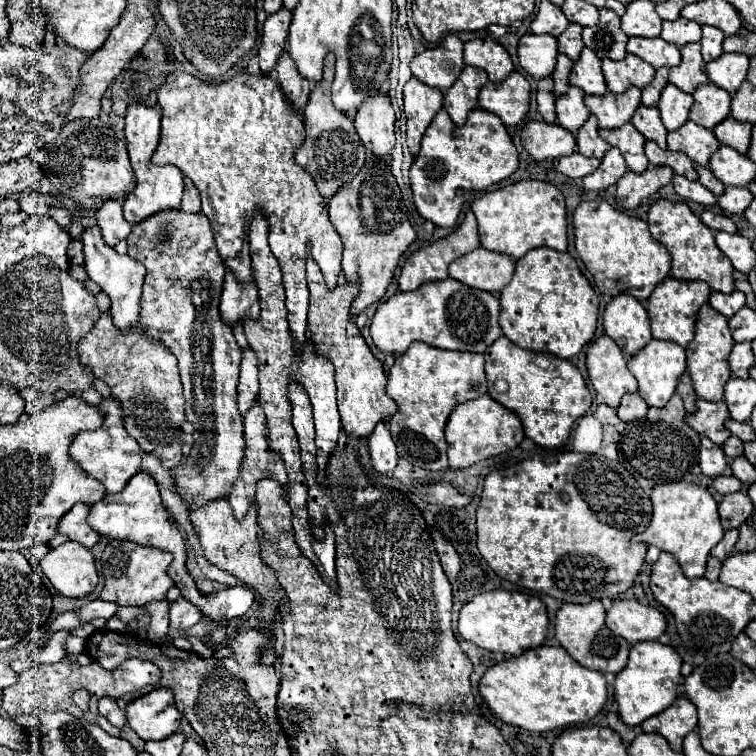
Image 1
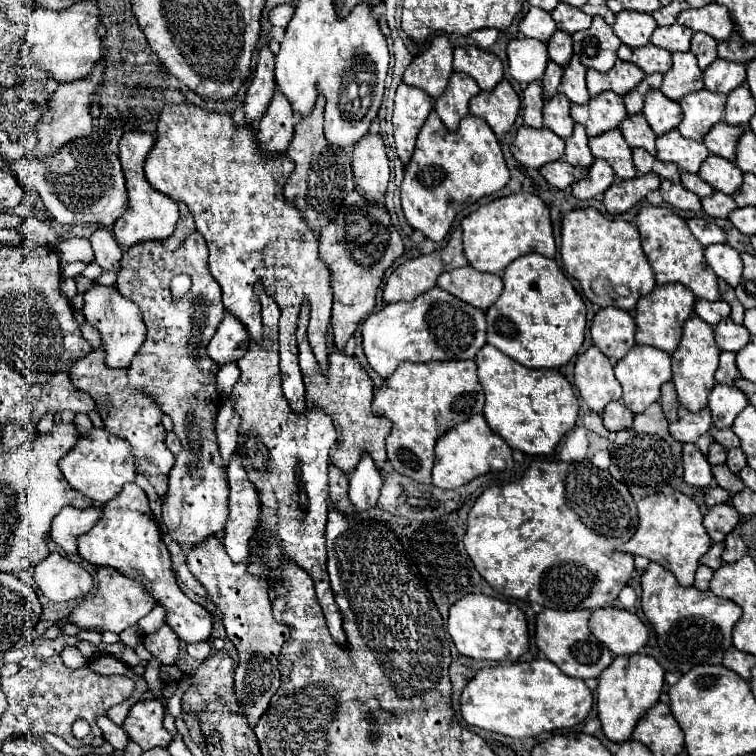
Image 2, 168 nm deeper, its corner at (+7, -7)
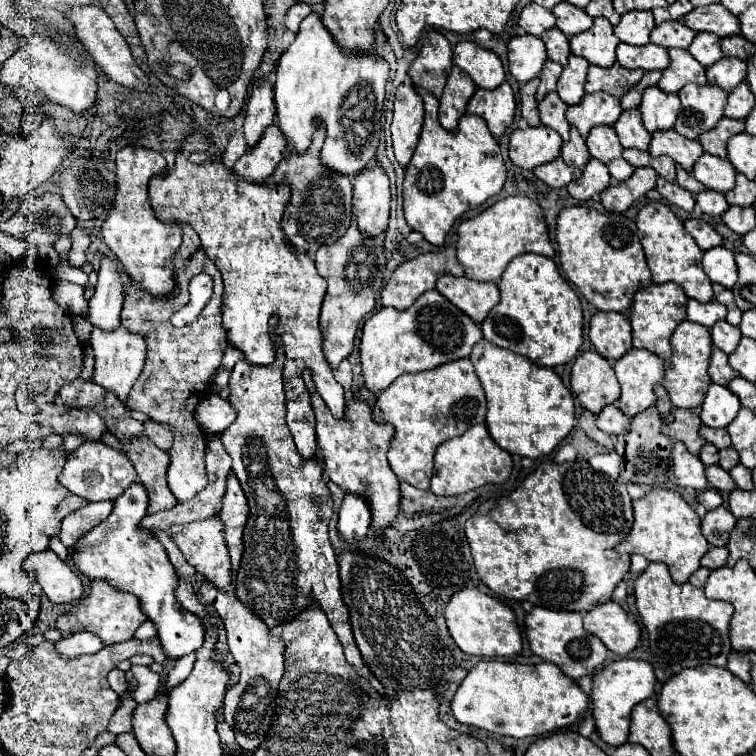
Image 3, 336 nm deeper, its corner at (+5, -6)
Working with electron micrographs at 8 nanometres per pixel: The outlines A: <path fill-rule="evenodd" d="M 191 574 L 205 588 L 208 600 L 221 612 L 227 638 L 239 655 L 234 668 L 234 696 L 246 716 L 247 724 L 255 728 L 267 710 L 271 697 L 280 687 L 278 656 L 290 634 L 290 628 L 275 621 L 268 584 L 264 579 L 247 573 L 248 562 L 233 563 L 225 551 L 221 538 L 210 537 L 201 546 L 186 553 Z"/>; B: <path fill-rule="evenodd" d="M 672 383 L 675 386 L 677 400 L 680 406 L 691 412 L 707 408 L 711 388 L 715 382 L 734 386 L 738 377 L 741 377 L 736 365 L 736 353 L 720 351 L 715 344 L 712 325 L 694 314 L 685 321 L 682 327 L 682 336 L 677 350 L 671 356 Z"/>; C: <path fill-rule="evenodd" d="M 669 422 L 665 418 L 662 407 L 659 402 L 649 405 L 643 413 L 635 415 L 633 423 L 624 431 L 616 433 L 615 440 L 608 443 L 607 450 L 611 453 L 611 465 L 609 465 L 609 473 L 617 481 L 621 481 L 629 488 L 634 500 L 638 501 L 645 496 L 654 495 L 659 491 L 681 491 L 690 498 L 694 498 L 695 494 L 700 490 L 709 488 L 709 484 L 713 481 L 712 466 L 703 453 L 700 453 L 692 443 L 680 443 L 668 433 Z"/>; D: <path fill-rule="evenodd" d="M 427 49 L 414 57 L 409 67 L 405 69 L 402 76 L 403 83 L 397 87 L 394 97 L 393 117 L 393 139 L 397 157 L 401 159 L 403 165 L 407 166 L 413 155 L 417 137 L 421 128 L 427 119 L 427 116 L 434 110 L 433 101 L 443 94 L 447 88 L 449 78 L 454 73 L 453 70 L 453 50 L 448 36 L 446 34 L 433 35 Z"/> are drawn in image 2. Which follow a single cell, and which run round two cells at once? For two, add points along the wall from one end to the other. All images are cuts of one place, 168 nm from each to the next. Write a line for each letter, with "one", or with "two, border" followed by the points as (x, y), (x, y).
A: one
B: two, border (720, 351), (719, 360), (714, 370), (713, 377), (715, 381)
C: two, border (682, 444), (682, 480), (700, 489)
D: two, border (403, 82), (421, 88), (433, 100)

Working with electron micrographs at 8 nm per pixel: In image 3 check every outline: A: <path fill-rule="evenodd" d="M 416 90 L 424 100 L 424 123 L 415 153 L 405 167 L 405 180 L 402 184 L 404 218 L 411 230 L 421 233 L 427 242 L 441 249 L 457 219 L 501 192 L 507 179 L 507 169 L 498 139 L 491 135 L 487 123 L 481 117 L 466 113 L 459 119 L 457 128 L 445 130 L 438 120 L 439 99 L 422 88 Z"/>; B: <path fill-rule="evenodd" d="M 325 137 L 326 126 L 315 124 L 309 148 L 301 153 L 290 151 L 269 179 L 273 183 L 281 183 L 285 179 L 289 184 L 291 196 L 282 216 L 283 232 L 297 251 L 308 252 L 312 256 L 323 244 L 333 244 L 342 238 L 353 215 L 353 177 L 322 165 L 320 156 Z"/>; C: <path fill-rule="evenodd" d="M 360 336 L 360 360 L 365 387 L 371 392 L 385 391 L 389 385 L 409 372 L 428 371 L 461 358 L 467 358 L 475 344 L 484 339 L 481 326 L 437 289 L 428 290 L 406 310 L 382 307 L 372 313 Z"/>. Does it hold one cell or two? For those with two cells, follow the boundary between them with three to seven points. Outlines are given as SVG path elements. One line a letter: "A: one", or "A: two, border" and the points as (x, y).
A: one
B: one
C: one

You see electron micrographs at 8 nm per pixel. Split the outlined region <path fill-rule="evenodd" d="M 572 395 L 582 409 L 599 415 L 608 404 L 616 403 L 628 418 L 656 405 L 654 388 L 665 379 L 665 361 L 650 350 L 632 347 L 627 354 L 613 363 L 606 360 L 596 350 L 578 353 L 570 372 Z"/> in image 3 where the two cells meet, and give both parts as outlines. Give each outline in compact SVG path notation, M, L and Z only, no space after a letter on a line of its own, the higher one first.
M632 347L612 363L620 385L618 408L631 418L656 405L654 388L665 379L665 361L650 350Z
M596 350L578 353L570 372L572 395L582 409L599 415L608 404L618 403L620 385L612 368Z

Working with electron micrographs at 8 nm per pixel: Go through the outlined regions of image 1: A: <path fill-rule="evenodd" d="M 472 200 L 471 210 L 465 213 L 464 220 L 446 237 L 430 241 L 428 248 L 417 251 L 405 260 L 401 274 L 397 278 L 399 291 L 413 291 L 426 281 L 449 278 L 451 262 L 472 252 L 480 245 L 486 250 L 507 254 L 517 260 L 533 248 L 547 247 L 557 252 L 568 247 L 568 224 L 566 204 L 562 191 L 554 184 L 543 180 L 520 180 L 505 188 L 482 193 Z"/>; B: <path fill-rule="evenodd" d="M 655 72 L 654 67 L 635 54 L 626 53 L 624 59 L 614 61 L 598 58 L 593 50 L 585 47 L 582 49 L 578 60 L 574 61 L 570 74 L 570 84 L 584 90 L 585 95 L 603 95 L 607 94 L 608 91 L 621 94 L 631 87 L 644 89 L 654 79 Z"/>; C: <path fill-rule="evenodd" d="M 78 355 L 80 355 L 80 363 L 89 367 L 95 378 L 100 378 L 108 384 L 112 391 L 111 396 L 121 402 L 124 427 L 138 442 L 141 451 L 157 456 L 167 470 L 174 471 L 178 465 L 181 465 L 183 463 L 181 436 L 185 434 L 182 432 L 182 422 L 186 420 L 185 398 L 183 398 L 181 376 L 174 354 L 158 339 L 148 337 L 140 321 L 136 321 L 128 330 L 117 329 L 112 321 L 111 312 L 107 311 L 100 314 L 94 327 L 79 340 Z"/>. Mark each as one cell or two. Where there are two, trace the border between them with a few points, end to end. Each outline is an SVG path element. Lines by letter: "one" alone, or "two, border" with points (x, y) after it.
A: two, border (471, 209), (476, 220), (480, 244)
B: two, border (602, 59), (601, 70), (608, 90)
C: one

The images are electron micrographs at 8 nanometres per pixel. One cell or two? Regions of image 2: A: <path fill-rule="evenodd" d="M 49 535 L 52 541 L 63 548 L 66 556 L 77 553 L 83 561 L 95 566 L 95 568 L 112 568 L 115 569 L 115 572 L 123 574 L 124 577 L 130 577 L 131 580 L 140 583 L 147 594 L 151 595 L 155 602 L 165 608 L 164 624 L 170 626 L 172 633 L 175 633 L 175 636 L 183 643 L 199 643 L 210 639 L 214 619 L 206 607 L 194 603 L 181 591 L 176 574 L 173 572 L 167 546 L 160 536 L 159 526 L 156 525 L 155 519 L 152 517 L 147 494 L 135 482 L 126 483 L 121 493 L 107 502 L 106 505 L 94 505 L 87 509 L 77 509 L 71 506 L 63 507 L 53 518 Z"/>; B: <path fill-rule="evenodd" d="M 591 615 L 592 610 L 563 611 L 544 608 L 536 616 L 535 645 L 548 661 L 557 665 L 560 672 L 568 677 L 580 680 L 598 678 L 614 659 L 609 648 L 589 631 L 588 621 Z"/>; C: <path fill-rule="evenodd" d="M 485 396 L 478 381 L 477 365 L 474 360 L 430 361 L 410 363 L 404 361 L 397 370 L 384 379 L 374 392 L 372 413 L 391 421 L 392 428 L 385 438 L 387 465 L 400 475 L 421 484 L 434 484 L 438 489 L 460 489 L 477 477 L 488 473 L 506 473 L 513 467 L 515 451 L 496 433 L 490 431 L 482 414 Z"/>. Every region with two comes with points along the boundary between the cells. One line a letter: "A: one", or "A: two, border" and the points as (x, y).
A: two, border (100, 506), (100, 517), (77, 540), (76, 549), (78, 553)
B: one
C: two, border (481, 414), (474, 414), (450, 428), (436, 441), (431, 470), (432, 483)

